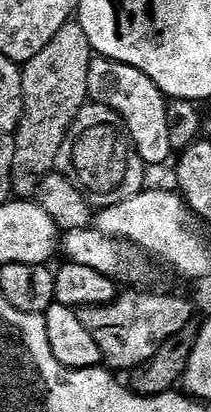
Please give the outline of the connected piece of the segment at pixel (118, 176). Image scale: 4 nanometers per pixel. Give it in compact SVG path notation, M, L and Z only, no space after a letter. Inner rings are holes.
M96 102L86 103L73 120L63 146L59 146L56 171L69 177L86 196L94 201L102 200L100 203L105 206L123 202L147 188L147 166L137 153L123 118L106 104Z

